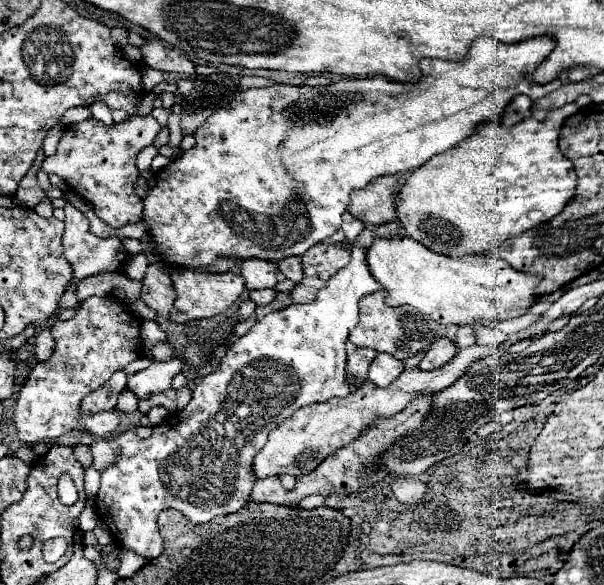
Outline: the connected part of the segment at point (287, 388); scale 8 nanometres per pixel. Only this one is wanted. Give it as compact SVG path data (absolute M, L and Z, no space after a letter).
M399 222L365 228L351 248L351 262L329 278L325 288L319 290L311 304L291 304L257 320L255 326L227 350L221 366L195 386L191 402L183 410L169 414L161 424L153 426L151 438L139 440L133 430L129 430L101 438L101 442L95 440L89 446L93 454L93 468L101 474L101 488L95 500L97 514L111 528L119 544L151 560L163 550L157 528L159 512L175 508L193 520L193 524L207 524L215 516L237 512L249 502L255 482L251 476L251 462L253 456L265 446L267 434L307 404L327 402L329 398L349 394L349 384L345 378L345 340L359 322L359 300L381 288L367 268L365 250L371 246L373 236L389 238L395 236L399 228Z

